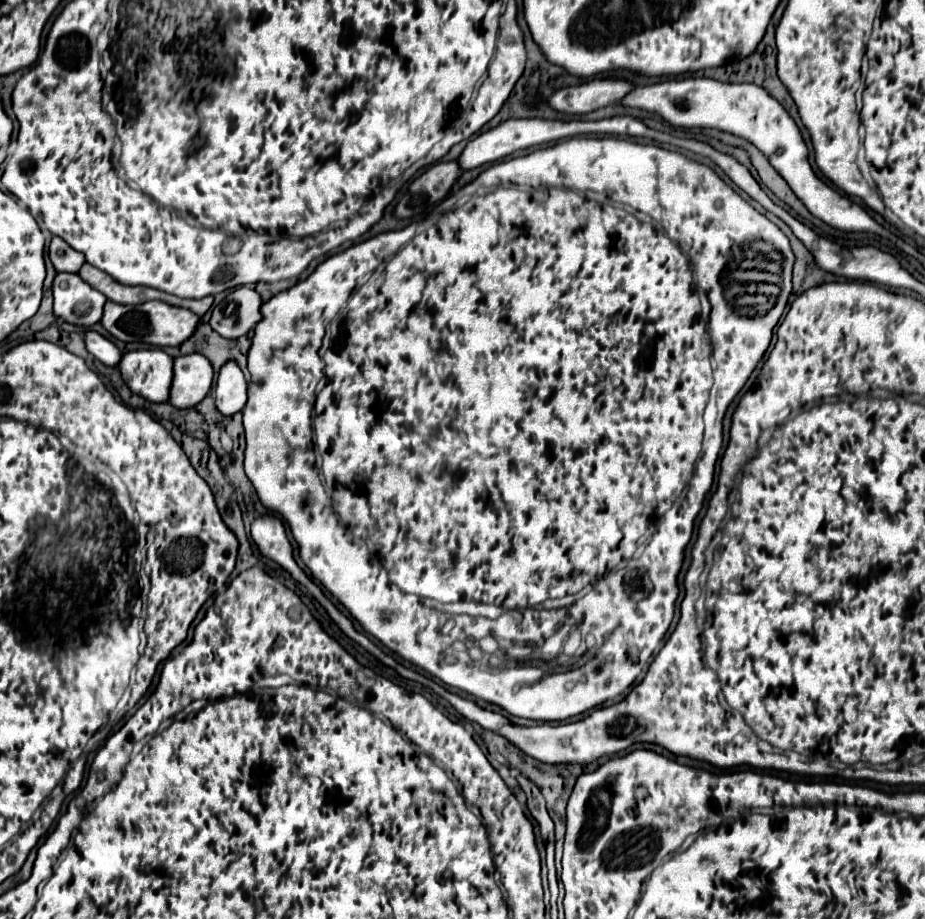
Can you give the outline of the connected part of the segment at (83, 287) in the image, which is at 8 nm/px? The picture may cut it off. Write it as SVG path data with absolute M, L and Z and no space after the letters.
M58 272L52 282L54 314L70 324L92 326L102 318L106 296L90 288L78 274Z

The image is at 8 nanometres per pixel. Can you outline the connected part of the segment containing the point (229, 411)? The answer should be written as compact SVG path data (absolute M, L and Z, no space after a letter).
M228 360L220 368L214 396L216 396L216 408L224 416L232 416L244 408L244 404L246 404L246 380L244 380L244 374L234 360Z

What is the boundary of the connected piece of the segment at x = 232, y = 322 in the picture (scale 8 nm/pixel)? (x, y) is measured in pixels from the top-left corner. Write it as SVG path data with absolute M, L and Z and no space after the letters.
M240 286L214 306L210 326L224 338L240 338L262 318L260 304L262 300L254 288Z

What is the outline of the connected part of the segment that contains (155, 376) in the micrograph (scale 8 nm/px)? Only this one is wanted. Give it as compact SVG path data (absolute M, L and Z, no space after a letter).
M160 348L130 350L122 354L118 370L134 394L150 402L166 402L172 376L172 356Z

